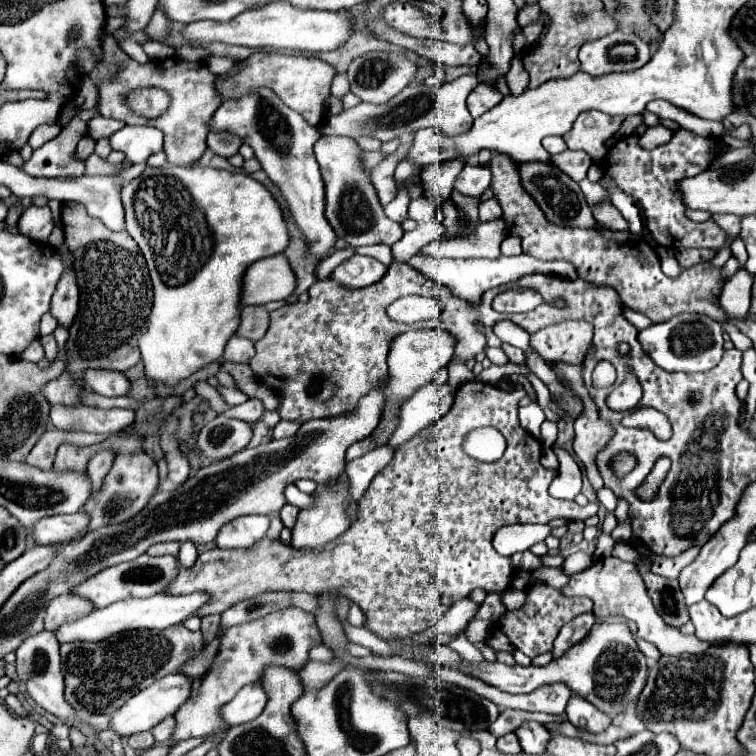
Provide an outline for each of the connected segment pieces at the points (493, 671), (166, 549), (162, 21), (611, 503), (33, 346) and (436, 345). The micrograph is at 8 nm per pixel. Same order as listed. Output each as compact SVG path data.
M624 623L594 625L588 637L584 637L584 641L578 641L576 645L572 645L572 649L568 649L568 653L560 655L558 659L552 659L544 667L534 667L534 665L508 667L502 663L484 661L480 671L476 671L468 661L464 665L468 667L472 677L480 677L482 681L498 687L500 691L508 691L516 695L532 693L540 685L564 683L572 693L576 693L578 697L584 697L586 701L596 705L596 709L608 713L610 717L616 717L618 713L624 713L628 707L636 705L644 689L644 681L648 677L646 659L638 649L636 639L630 633L628 625Z
M170 541L170 543L156 543L146 553L148 555L172 555L172 557L178 557L178 549L180 549L180 545Z
M156 9L156 13L152 15L152 19L150 19L148 27L146 27L146 35L150 39L154 39L154 41L166 39L166 35L168 35L168 23L170 23L170 19L160 9Z
M600 489L596 495L598 495L598 501L600 501L600 503L606 507L606 511L614 513L614 509L616 509L616 505L618 505L616 495L614 495L610 489Z
M32 341L32 343L26 347L26 351L24 351L24 353L20 353L18 357L20 357L20 359L24 359L24 361L40 361L40 359L44 357L42 345L40 345L38 341Z
M418 329L408 331L394 339L388 355L388 367L390 367L390 383L386 389L386 401L404 403L410 395L414 395L422 385L432 381L438 369L446 367L452 359L452 337L448 333L438 329Z

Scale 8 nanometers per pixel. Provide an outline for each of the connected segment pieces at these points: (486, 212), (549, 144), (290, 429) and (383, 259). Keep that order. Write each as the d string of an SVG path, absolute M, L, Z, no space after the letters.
M482 201L480 203L480 221L492 221L500 217L500 203L498 201Z
M544 137L542 145L544 145L544 149L546 149L548 153L552 153L552 155L562 153L562 151L566 149L566 143L564 143L562 137Z
M280 421L276 427L274 427L274 439L284 439L284 437L290 437L294 435L298 429L300 429L302 423L294 423L294 421Z
M368 245L368 247L356 247L354 253L358 255L370 255L374 259L378 259L384 265L392 263L392 251L388 245Z

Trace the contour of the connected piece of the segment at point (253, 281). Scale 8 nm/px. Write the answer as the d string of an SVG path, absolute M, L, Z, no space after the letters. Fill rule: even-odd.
M272 255L252 263L242 279L240 305L266 305L270 301L288 299L294 293L296 277L288 265L288 259Z

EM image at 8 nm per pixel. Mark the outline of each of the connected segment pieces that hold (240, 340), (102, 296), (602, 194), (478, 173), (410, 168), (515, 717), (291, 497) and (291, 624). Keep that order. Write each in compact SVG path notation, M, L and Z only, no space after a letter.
M232 335L224 349L224 361L230 363L248 363L254 357L254 343L246 337Z
M72 201L62 205L62 229L66 233L66 245L74 255L74 273L80 285L80 311L66 341L68 369L58 379L44 385L42 393L50 405L76 407L82 403L82 391L88 391L88 385L84 385L84 373L88 369L124 373L140 361L138 337L148 329L154 291L146 261L136 241L126 231L114 233L106 229L98 219L86 213L84 205Z
M582 179L582 181L580 181L580 189L582 189L582 193L584 193L584 197L586 197L586 201L588 201L590 205L594 205L596 201L600 203L600 201L608 199L606 191L604 191L598 183L592 183L592 181L588 181L588 179Z
M466 163L454 183L454 189L458 189L464 195L470 195L470 197L482 197L482 193L490 185L490 179L492 179L492 175L490 175L488 165Z
M404 159L404 161L400 161L398 163L398 167L396 167L396 179L400 181L400 185L398 187L402 187L404 185L404 181L408 179L408 177L412 177L412 175L416 175L420 169L410 161L410 159Z
M504 709L500 713L500 717L490 725L490 733L496 735L496 737L502 737L504 733L516 731L522 723L528 723L528 721L537 721L545 724L562 722L563 720L564 715L548 715L541 712L526 713L526 711L520 711L520 709Z
M289 484L285 487L284 496L287 503L296 505L300 509L309 509L314 503L313 496L299 491L295 484Z
M280 609L276 613L268 613L268 617L250 621L246 625L230 627L220 641L220 651L214 659L212 669L202 679L198 697L186 701L174 715L176 731L172 733L172 741L178 743L190 737L202 737L218 729L226 729L226 723L218 717L218 709L224 703L228 703L244 685L254 683L254 679L260 679L262 669L266 665L284 665L292 669L304 667L308 661L310 647L318 643L320 631L316 627L314 615L304 613L302 609Z

